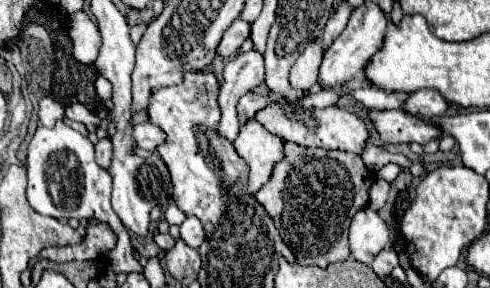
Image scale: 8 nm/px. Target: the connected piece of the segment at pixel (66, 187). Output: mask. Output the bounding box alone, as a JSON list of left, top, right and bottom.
[27,120,143,272]

